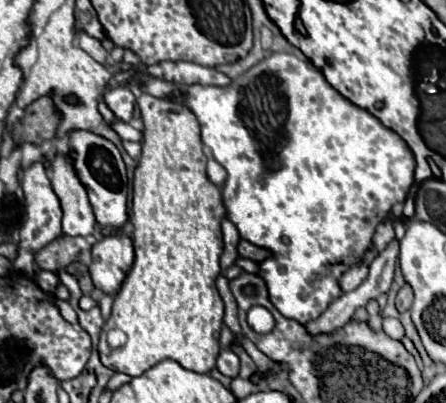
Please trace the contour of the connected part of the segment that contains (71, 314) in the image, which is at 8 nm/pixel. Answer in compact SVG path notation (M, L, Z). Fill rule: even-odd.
M55 301L57 303L57 307L61 309L61 315L71 323L71 325L79 325L79 317L77 317L77 311L67 303L67 301Z

